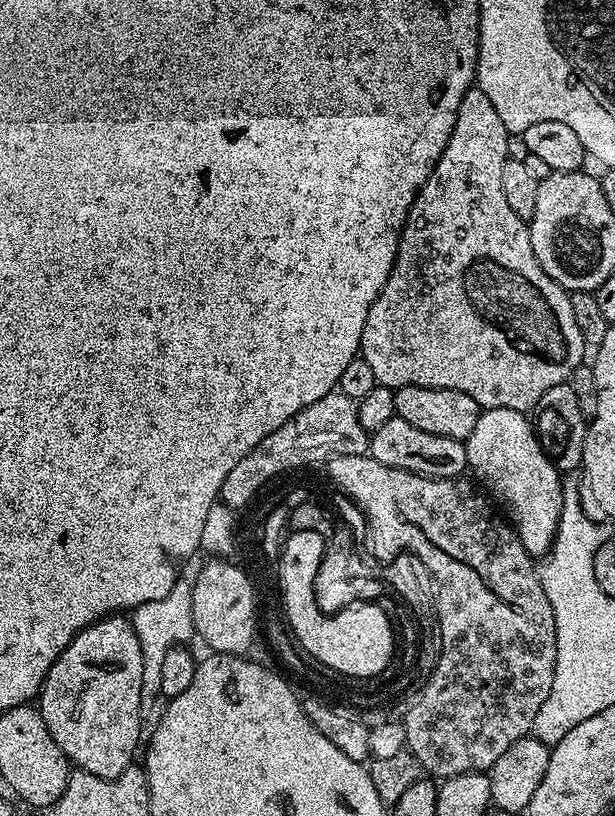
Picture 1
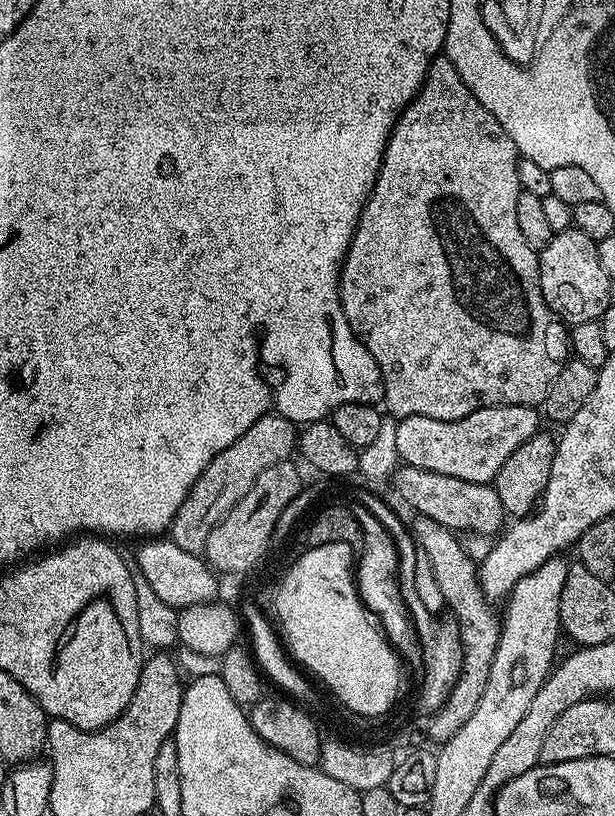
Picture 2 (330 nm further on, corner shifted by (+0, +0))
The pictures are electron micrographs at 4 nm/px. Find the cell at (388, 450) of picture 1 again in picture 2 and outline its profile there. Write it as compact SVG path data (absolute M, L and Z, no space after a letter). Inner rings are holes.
M404 464L397 467L390 477L396 492L425 520L433 520L451 528L457 534L477 532L495 537L505 527L506 513L492 484L462 482L462 478L450 478L450 474L434 474L434 470L418 470L418 466Z

